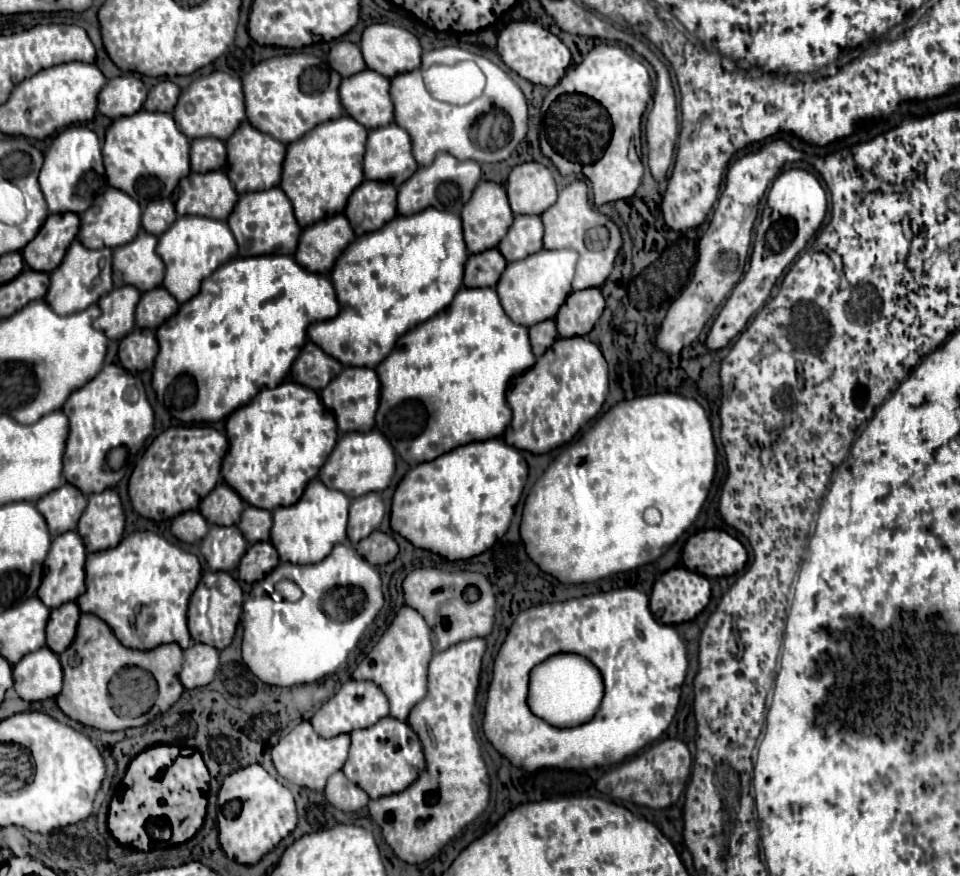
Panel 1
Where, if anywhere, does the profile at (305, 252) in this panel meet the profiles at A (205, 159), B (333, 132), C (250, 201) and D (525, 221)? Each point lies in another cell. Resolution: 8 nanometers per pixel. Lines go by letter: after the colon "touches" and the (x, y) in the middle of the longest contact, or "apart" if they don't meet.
A: apart
B: touches (322, 219)
C: touches (298, 242)
D: apart

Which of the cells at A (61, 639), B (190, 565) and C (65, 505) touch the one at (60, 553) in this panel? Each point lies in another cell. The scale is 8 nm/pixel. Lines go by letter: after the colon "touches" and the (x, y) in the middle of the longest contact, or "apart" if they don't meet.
A: touches (63, 604)
B: touches (84, 578)
C: touches (64, 532)

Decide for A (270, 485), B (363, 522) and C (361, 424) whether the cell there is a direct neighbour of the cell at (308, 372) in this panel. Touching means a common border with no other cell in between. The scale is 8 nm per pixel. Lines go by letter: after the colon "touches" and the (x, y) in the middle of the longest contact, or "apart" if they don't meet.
A: touches (303, 385)
B: apart
C: touches (331, 380)

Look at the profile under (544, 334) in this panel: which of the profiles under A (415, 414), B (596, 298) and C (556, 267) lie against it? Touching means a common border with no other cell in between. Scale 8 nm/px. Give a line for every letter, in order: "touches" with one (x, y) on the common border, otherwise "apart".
A: touches (530, 344)
B: touches (556, 328)
C: touches (541, 321)

